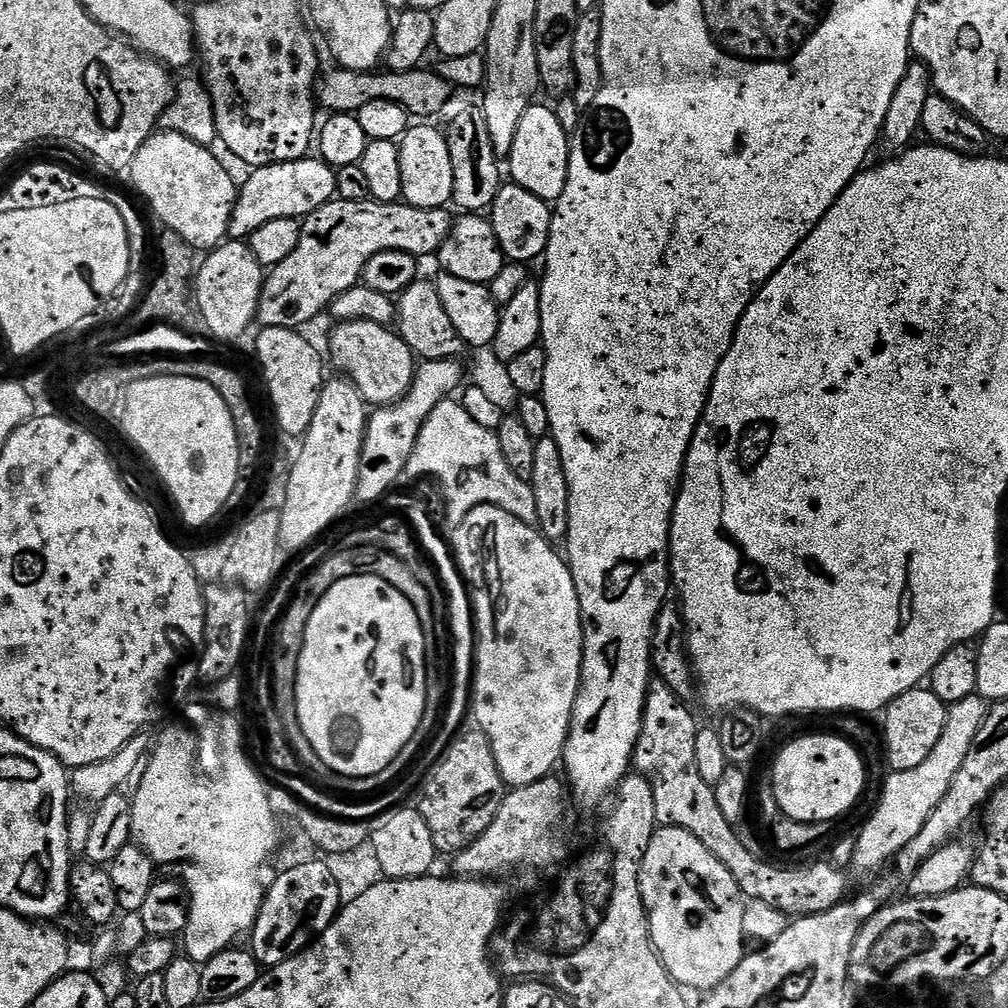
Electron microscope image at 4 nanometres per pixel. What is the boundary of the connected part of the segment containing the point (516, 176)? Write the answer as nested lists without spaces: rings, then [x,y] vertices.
[[[533,102],[518,122],[518,134],[514,134],[514,146],[506,157],[506,168],[512,171],[511,183],[530,190],[538,198],[554,202],[566,190],[568,163],[570,162],[570,134],[558,122],[555,107],[548,108],[541,102]]]

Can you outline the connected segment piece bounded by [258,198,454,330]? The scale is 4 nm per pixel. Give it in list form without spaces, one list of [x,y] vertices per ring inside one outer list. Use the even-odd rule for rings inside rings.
[[[335,198],[329,201],[316,212],[310,213],[301,223],[300,238],[294,254],[290,254],[290,258],[285,258],[283,262],[278,262],[267,273],[260,299],[259,323],[265,328],[303,329],[303,324],[310,323],[315,316],[320,316],[323,312],[325,315],[338,294],[361,283],[366,262],[370,262],[370,258],[374,258],[374,254],[379,252],[408,252],[417,258],[435,257],[452,233],[454,216],[450,213],[448,208],[415,208],[403,202],[383,204],[373,199],[366,202],[346,202]]]

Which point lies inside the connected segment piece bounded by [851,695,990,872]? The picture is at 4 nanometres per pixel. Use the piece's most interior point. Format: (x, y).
(909, 797)

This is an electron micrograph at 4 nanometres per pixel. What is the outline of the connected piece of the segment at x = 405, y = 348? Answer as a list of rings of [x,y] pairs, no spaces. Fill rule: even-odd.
[[[346,320],[337,323],[335,327],[328,340],[327,355],[331,367],[333,364],[340,371],[337,373],[351,380],[369,405],[383,406],[403,399],[411,390],[418,360],[410,345],[400,337],[399,331],[365,320]]]

